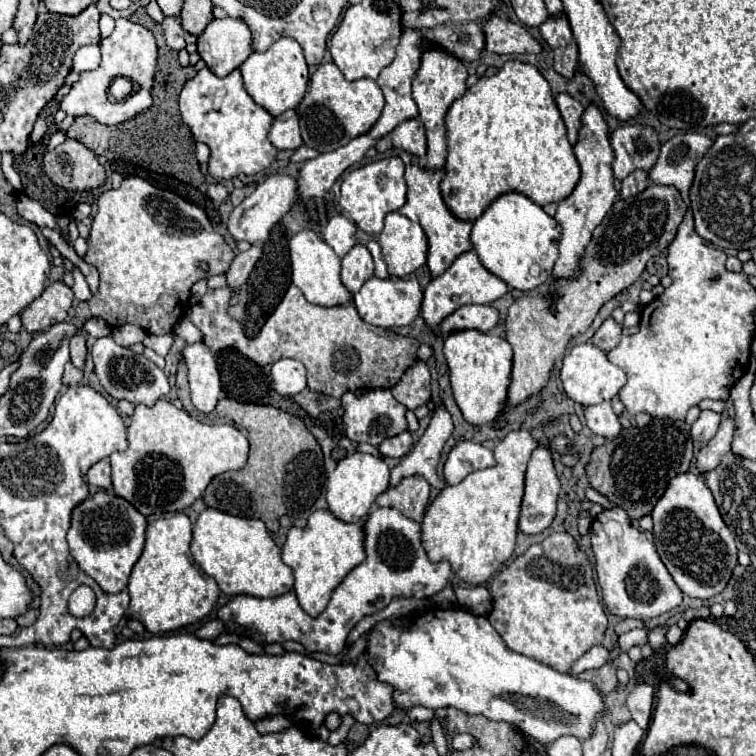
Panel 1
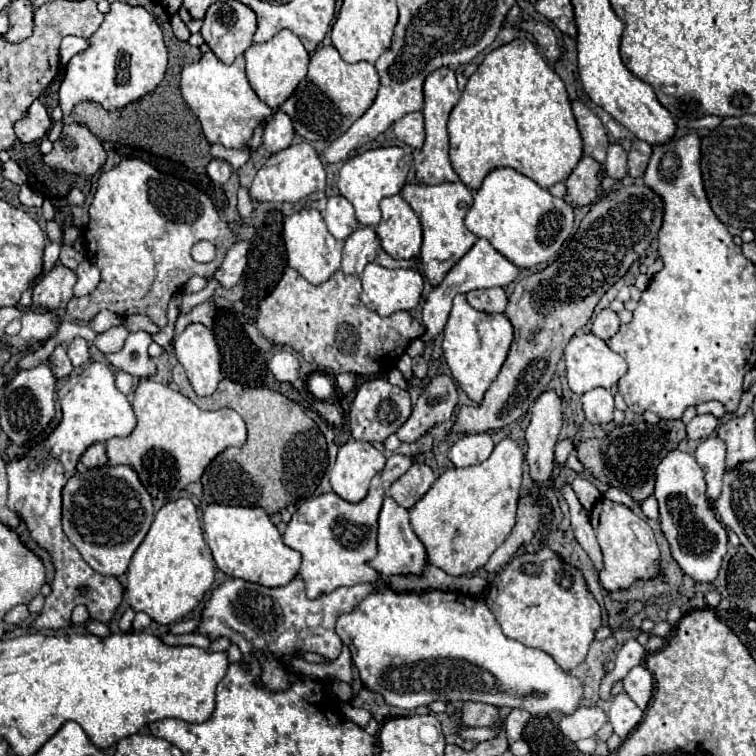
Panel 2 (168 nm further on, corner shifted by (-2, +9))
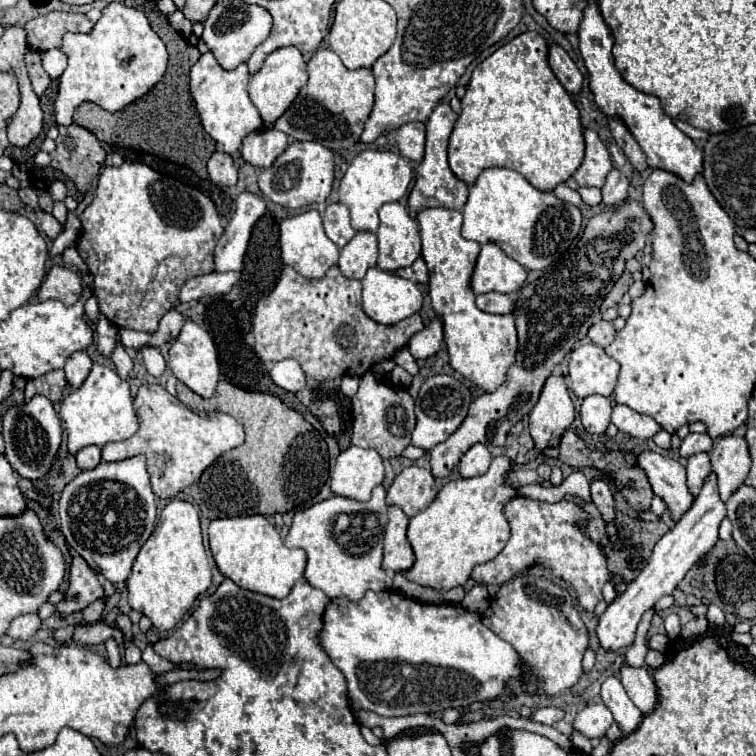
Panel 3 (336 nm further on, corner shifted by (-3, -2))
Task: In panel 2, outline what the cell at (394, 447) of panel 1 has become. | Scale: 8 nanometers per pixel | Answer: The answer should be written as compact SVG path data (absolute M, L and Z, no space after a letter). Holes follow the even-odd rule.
M446 374L434 376L422 386L422 394L414 404L412 416L396 432L402 442L416 442L432 426L448 422L458 404L458 384Z

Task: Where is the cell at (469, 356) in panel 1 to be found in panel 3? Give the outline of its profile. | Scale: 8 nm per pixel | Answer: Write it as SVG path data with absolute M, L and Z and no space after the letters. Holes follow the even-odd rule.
M429 207L417 213L417 221L423 243L421 257L429 269L429 295L435 313L443 319L449 365L453 371L475 383L485 393L493 393L505 381L507 369L515 363L515 319L513 315L491 315L477 309L469 279L481 245L461 237L461 213L447 207Z

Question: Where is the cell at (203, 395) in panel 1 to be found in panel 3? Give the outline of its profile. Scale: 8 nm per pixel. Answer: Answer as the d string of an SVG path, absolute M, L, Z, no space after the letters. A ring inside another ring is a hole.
M189 321L185 323L185 327L181 329L181 335L175 339L173 347L169 349L169 359L167 359L167 365L171 367L173 375L185 383L191 391L195 391L197 395L201 397L211 397L215 393L215 387L220 380L220 364L218 359L218 352L211 339L211 335L201 329L197 323Z

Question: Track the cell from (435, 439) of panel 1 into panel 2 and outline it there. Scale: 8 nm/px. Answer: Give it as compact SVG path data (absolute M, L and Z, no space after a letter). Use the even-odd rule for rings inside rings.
M400 454L390 456L386 466L372 478L368 496L356 504L342 500L336 496L336 492L328 492L298 506L296 514L286 526L284 542L302 554L300 576L306 582L306 594L310 598L332 592L340 586L356 586L364 582L376 582L380 578L380 574L368 566L368 562L376 556L378 514L384 500L384 488L390 488L410 464L412 458Z

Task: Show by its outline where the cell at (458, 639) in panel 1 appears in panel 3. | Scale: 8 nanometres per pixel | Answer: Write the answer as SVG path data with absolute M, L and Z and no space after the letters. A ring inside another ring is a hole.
M367 591L357 603L339 597L325 609L321 647L343 671L347 695L353 709L367 709L381 717L401 717L413 713L435 713L439 709L461 709L475 701L493 701L497 697L515 699L519 695L537 695L541 681L531 677L533 669L519 653L483 625L481 615L461 605L433 605L407 599L395 591Z

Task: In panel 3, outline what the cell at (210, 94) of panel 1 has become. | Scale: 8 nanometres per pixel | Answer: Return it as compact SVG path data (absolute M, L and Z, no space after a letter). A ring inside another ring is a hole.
M205 53L193 65L189 77L191 77L191 95L197 105L203 129L215 139L219 151L227 155L235 155L241 149L243 139L249 133L263 127L263 119L259 111L255 109L255 105L247 95L247 83L249 83L247 64L242 63L233 71L225 71L211 53Z

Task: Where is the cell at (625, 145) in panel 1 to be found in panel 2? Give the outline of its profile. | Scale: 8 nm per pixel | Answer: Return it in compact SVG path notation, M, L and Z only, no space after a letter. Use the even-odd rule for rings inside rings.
M610 144L608 148L608 158L606 158L606 176L612 180L622 180L626 172L626 152L620 144Z

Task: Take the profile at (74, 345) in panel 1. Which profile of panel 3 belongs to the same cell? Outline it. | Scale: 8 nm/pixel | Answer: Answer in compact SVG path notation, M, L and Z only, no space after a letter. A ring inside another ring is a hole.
M85 351L73 353L65 363L65 375L67 375L69 385L79 387L87 379L91 367L93 367L93 363L91 363L91 359L89 359L89 355Z

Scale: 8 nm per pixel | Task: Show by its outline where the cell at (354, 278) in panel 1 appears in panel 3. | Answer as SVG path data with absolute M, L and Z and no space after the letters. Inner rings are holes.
M357 233L339 257L339 269L347 279L363 279L367 269L377 265L377 237L375 233Z

